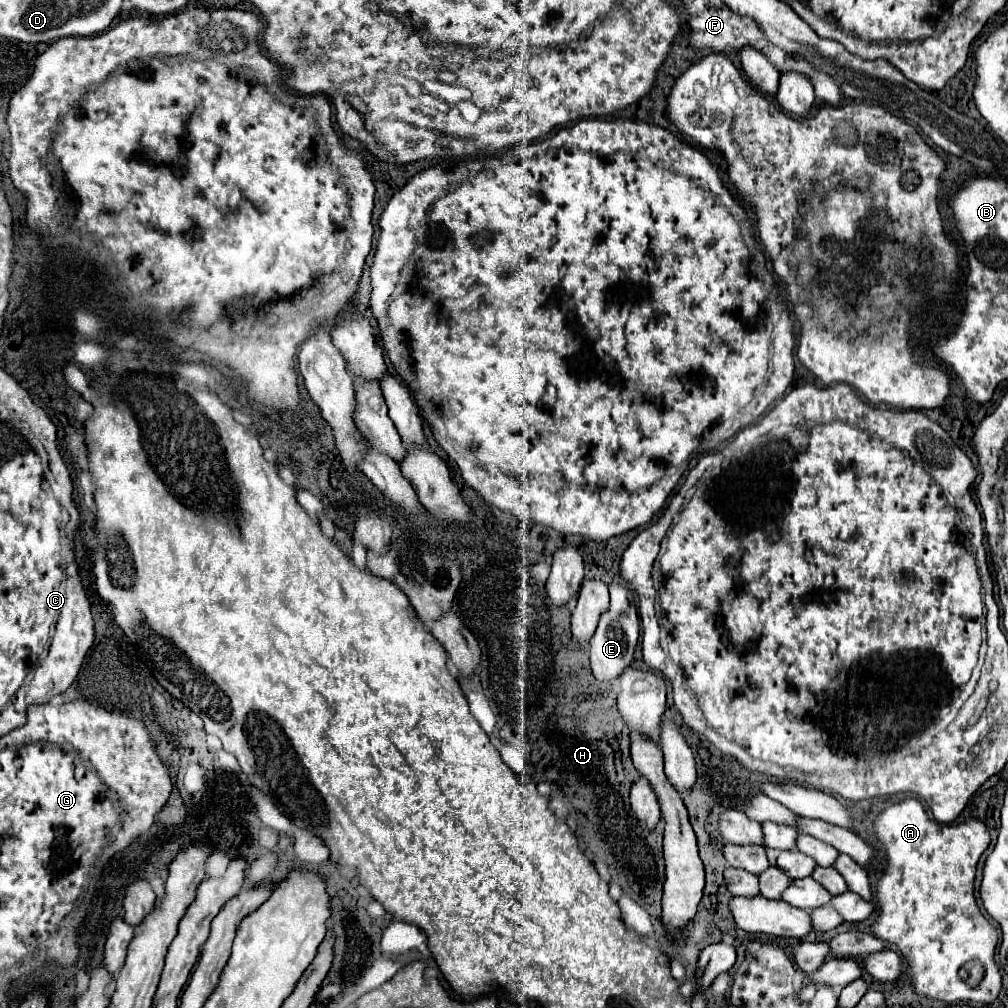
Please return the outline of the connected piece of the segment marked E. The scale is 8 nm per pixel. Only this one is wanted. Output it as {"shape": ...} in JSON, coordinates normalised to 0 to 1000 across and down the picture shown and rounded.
{"shape":[[[604,579],[604,589],[606,589],[606,597],[604,603],[596,609],[594,613],[594,621],[586,633],[586,641],[584,641],[584,655],[586,655],[586,665],[590,669],[592,675],[602,677],[602,675],[610,675],[628,655],[628,647],[632,641],[632,633],[634,633],[634,609],[632,609],[632,601],[628,597],[628,585],[622,583],[620,579]]]}

